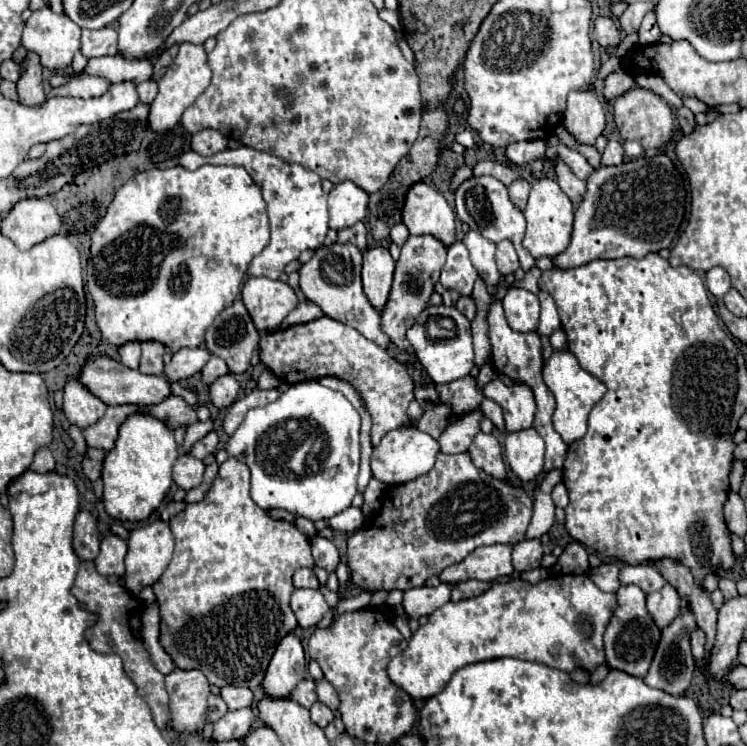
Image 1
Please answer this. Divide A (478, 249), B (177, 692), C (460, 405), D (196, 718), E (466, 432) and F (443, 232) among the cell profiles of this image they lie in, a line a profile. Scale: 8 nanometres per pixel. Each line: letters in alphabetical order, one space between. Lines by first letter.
A
B D
C
E
F

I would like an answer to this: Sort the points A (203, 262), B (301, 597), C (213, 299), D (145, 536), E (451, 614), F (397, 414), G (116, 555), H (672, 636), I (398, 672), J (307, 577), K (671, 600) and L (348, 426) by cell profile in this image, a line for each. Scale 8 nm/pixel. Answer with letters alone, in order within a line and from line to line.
A C
B
D
E I
F
G
H
J
K
L

